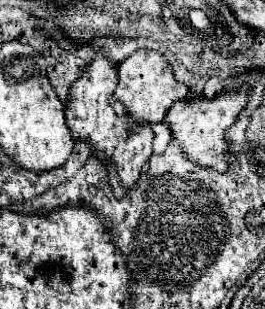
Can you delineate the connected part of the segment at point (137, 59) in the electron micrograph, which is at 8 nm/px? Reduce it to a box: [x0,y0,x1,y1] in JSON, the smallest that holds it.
[115,50,189,126]

